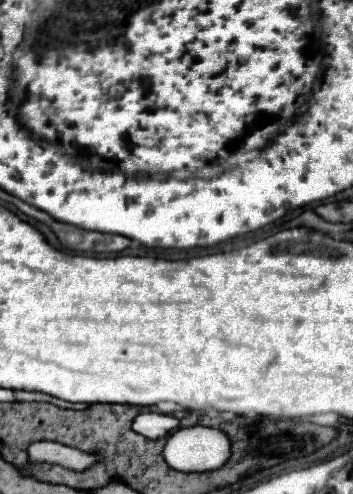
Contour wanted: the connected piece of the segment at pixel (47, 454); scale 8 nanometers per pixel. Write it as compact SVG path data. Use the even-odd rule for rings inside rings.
M39 440L39 442L29 444L27 452L29 452L29 458L33 462L45 460L45 462L61 464L61 466L75 470L75 472L83 472L103 458L101 454L81 452L77 448L71 448L71 446L65 446L65 444L59 444L59 442L47 442L47 440Z

